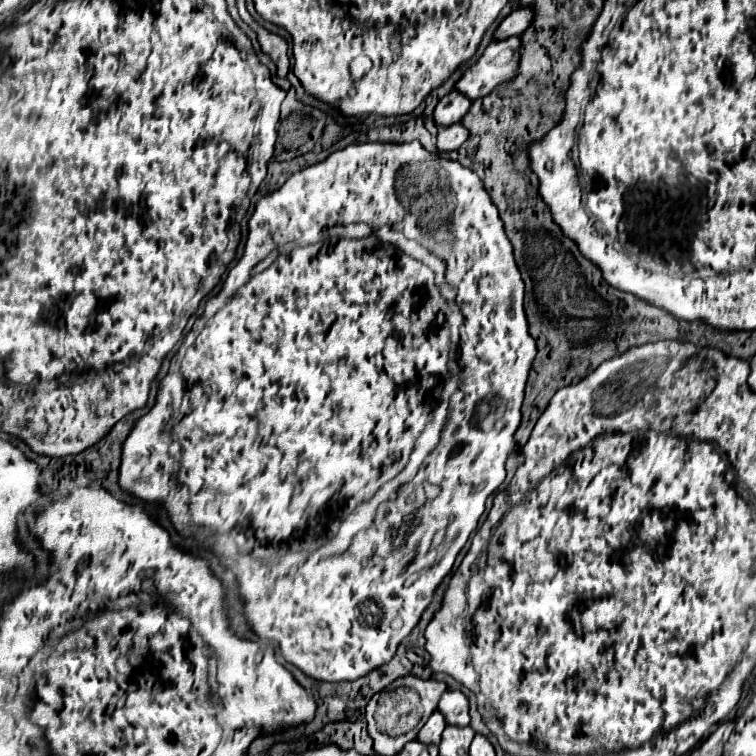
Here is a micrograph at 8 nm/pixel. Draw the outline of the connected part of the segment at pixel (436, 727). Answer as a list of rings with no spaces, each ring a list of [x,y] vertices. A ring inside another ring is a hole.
[[[436,710],[428,722],[422,726],[422,730],[418,732],[418,742],[422,744],[438,744],[440,742],[440,736],[442,736],[442,730],[446,728],[446,720],[442,718],[442,714]]]

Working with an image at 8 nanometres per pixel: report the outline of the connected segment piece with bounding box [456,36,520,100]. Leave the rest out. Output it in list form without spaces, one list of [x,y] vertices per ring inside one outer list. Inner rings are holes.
[[[518,36],[492,42],[486,48],[486,52],[480,56],[480,60],[472,68],[468,68],[464,72],[464,76],[456,82],[456,90],[466,94],[470,100],[476,100],[476,98],[484,98],[492,90],[496,90],[502,82],[508,82],[510,78],[514,78],[514,74],[518,72],[520,58],[514,56],[514,60],[510,64],[506,64],[506,66],[496,66],[494,58],[504,48],[518,50],[518,46],[520,46],[520,38]]]

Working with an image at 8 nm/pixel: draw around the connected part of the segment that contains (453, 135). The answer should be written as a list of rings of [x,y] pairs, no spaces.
[[[458,122],[458,124],[450,124],[450,126],[440,126],[438,132],[438,150],[440,152],[452,152],[456,148],[460,148],[468,138],[468,130]]]

